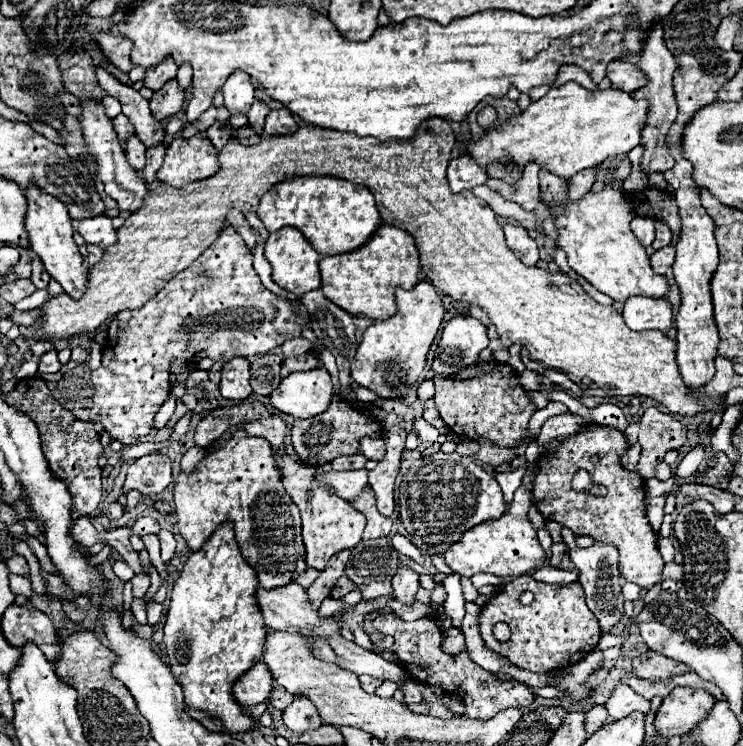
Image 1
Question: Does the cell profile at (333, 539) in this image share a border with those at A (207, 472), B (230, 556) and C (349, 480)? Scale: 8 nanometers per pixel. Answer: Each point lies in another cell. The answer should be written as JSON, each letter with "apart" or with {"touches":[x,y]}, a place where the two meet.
{"A":{"touches":[281,481]},"B":"apart","C":{"touches":[328,488]}}

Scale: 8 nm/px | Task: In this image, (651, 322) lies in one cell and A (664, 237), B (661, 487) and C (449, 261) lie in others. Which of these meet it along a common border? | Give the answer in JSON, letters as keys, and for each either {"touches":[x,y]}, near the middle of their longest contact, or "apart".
{"A":"apart","B":"apart","C":{"touches":[636,330]}}

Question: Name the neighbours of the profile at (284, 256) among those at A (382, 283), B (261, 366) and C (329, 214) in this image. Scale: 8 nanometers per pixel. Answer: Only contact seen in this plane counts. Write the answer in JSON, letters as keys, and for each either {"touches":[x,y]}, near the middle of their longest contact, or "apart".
{"A":{"touches":[319,271]},"B":"apart","C":{"touches":[302,235]}}

